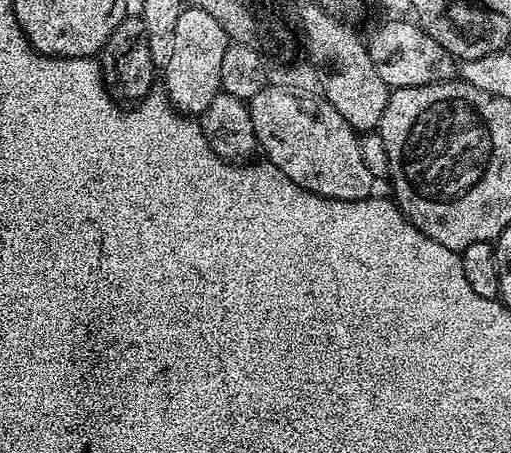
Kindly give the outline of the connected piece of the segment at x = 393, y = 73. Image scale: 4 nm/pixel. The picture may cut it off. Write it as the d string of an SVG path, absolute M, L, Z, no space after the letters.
M386 17L383 23L378 23L370 31L370 36L364 39L368 53L372 57L372 65L376 65L376 73L391 89L396 87L419 87L420 85L436 85L437 83L449 83L459 74L460 67L453 55L444 49L437 41L432 41L428 33L419 27L417 22L406 17Z

